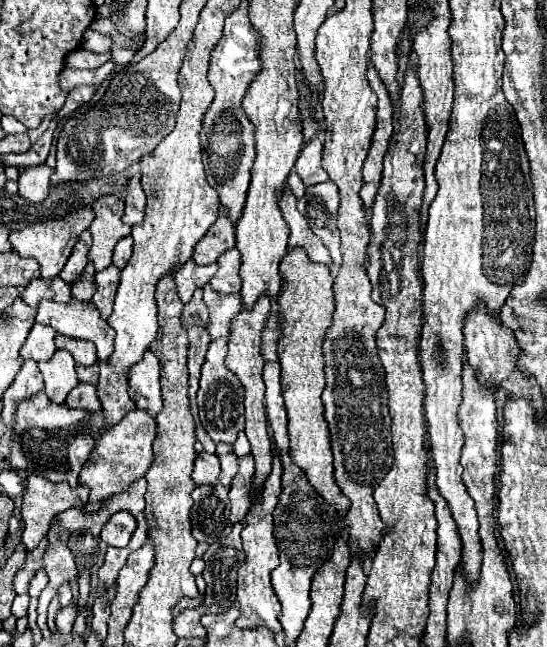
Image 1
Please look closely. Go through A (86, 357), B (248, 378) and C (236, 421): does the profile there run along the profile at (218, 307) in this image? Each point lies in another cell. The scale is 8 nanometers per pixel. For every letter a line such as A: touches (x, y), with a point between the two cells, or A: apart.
A: apart
B: touches (234, 318)
C: touches (219, 337)

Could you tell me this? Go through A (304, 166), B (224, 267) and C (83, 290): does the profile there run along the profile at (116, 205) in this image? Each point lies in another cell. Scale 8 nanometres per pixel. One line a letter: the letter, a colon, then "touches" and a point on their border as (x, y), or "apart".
A: apart
B: apart
C: touches (93, 265)

